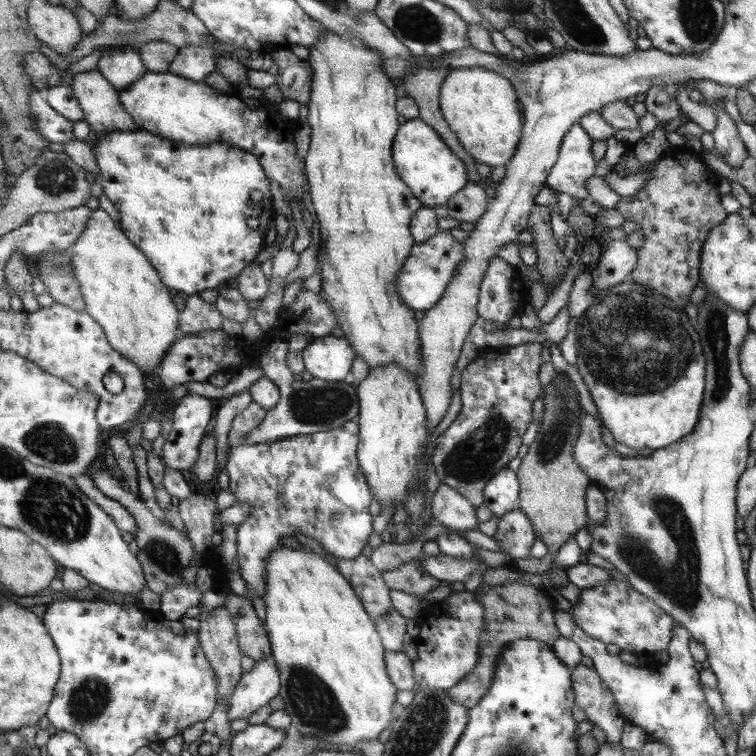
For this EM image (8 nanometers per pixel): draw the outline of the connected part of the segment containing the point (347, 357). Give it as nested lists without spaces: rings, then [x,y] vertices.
[[[332,335],[311,339],[300,352],[304,370],[312,378],[329,382],[342,381],[353,362],[351,345],[343,338]]]

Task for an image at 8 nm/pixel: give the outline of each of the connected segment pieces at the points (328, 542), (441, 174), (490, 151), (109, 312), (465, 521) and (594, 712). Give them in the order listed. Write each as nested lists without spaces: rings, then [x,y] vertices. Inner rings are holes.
[[[349,421],[341,428],[337,430],[327,430],[322,432],[315,432],[314,434],[291,436],[282,440],[274,441],[273,443],[264,444],[247,444],[237,445],[231,449],[229,455],[227,455],[227,462],[224,464],[224,468],[228,475],[228,487],[231,489],[231,493],[235,495],[237,501],[247,501],[249,505],[249,516],[236,528],[236,561],[239,565],[238,573],[245,583],[247,593],[245,596],[251,598],[252,594],[263,600],[265,595],[265,580],[264,580],[264,566],[271,555],[271,551],[281,548],[279,542],[281,537],[289,536],[294,538],[294,534],[299,532],[303,536],[309,536],[321,544],[325,552],[333,555],[336,559],[351,560],[361,554],[361,548],[365,546],[369,534],[371,534],[371,514],[367,512],[367,506],[371,504],[371,491],[369,491],[368,481],[365,480],[364,473],[361,472],[359,464],[356,458],[356,446],[359,443],[359,425],[356,422]]]
[[[419,118],[406,119],[397,131],[393,148],[392,163],[397,176],[410,188],[413,196],[423,207],[433,209],[446,204],[457,191],[467,184],[464,161],[452,152],[443,138]]]
[[[479,66],[449,71],[439,88],[439,110],[457,140],[475,161],[501,166],[513,158],[519,146],[521,114],[511,84],[500,75]]]
[[[93,209],[81,231],[81,235],[71,245],[71,266],[73,276],[80,285],[81,297],[84,300],[84,311],[104,330],[108,343],[117,353],[128,358],[132,364],[141,368],[146,374],[152,373],[160,359],[175,341],[177,330],[177,310],[171,302],[167,288],[160,280],[156,269],[149,264],[147,257],[125,236],[120,225],[102,209]]]
[[[440,483],[431,496],[431,516],[442,529],[463,532],[476,529],[476,508],[453,487]]]
[[[583,664],[573,667],[572,688],[573,706],[585,712],[587,721],[601,728],[609,744],[617,746],[625,721],[611,690],[601,682],[595,668]]]

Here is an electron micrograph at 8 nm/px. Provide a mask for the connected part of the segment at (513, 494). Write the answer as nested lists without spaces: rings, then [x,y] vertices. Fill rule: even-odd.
[[[502,468],[485,484],[482,505],[499,518],[517,509],[517,490],[520,490],[520,486],[517,486],[515,472]]]

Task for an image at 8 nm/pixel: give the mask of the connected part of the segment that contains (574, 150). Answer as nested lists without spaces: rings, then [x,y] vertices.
[[[579,123],[573,124],[560,144],[559,158],[548,172],[546,186],[555,192],[571,195],[575,201],[587,197],[585,182],[595,175],[591,158],[591,137]]]

